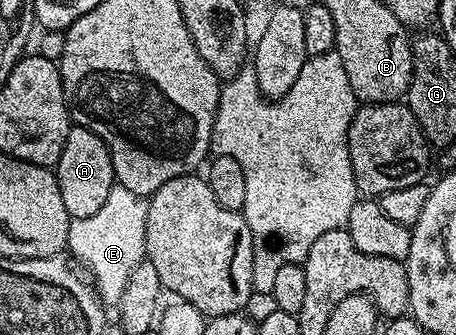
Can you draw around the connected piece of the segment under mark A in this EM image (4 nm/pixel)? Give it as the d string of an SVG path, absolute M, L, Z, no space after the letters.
M73 125L69 129L62 156L56 161L54 173L58 188L62 188L62 201L66 204L66 212L71 218L94 216L94 212L102 208L106 196L110 196L110 188L116 182L108 145L85 126Z

